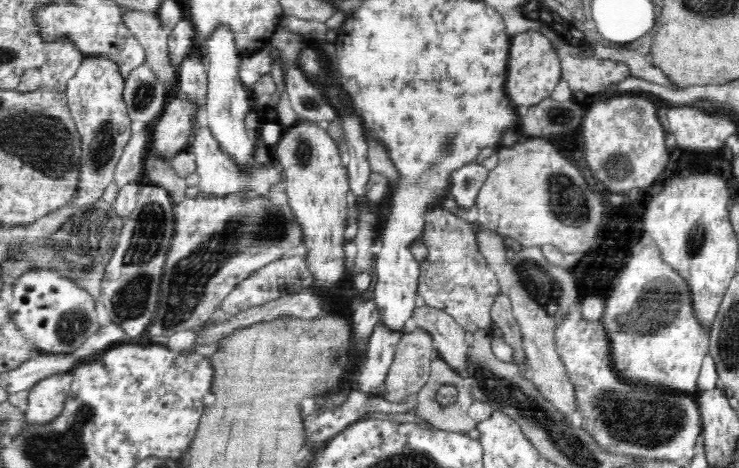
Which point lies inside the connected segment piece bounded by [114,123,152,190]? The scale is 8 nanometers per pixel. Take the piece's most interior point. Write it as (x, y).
(130, 166)

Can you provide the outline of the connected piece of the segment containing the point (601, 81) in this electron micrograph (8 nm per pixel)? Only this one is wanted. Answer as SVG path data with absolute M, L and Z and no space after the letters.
M562 56L561 77L569 84L571 92L578 94L600 94L622 80L630 78L628 63L616 59L596 57Z

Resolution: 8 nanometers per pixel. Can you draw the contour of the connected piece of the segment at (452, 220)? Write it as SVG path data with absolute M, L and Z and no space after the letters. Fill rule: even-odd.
M444 207L426 212L426 222L425 234L420 242L428 248L428 258L420 262L417 294L426 306L450 314L465 331L491 330L490 312L500 288L495 272L478 249L475 224L457 218Z

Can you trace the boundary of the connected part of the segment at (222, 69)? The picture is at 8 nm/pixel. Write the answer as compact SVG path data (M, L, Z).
M226 24L218 25L206 36L205 40L206 63L208 65L207 76L207 96L205 100L207 120L212 135L220 143L222 151L226 152L231 160L241 168L248 170L252 164L254 156L255 143L250 141L244 126L246 114L253 110L251 92L246 89L245 84L240 79L240 68L243 56L240 55L236 41L234 41L234 32Z

